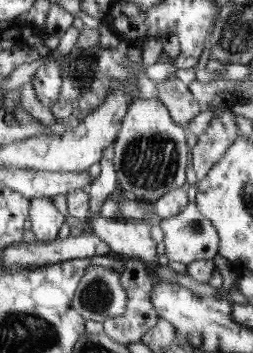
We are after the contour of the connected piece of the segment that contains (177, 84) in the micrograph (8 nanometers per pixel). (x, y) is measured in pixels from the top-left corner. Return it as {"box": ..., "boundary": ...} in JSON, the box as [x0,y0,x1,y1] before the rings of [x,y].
{"box":[156,77,201,131],"boundary":[[[177,77],[167,78],[167,82],[156,83],[156,88],[158,99],[167,108],[171,119],[187,131],[189,122],[201,113],[187,82]]]}

